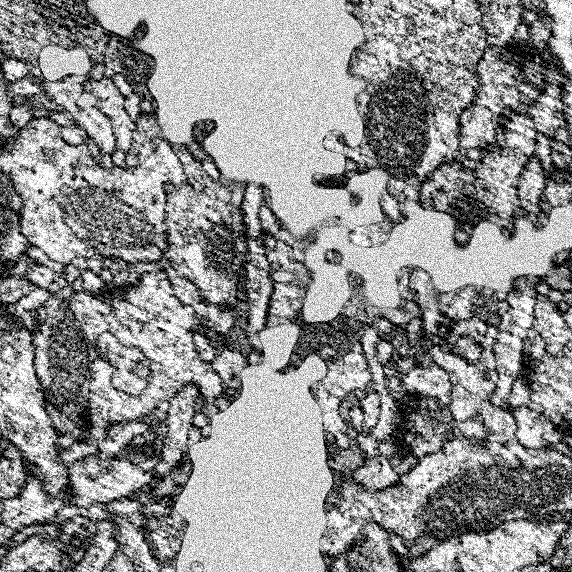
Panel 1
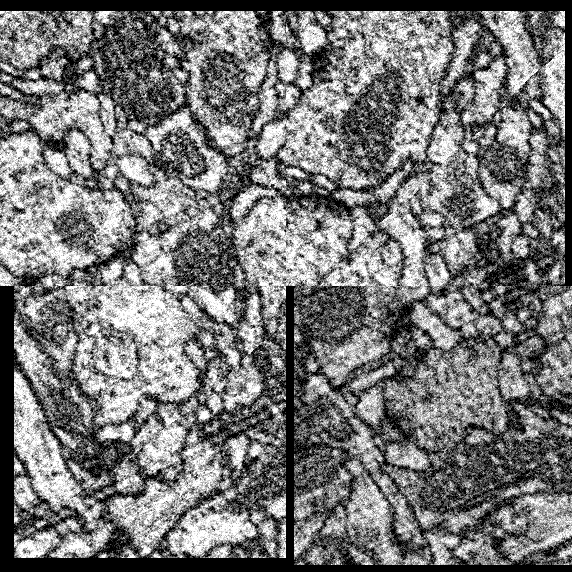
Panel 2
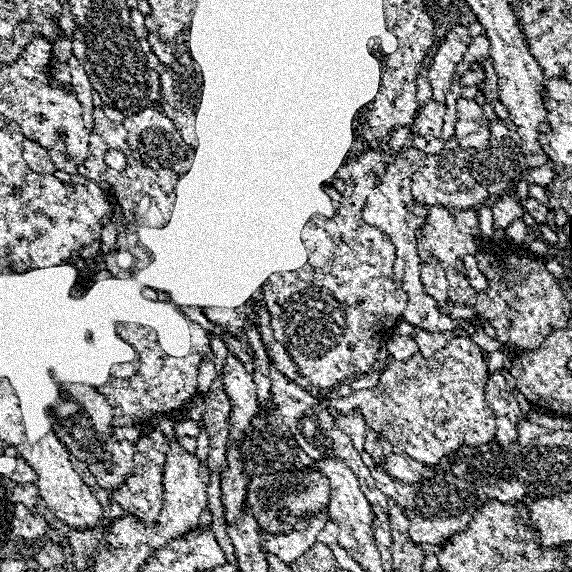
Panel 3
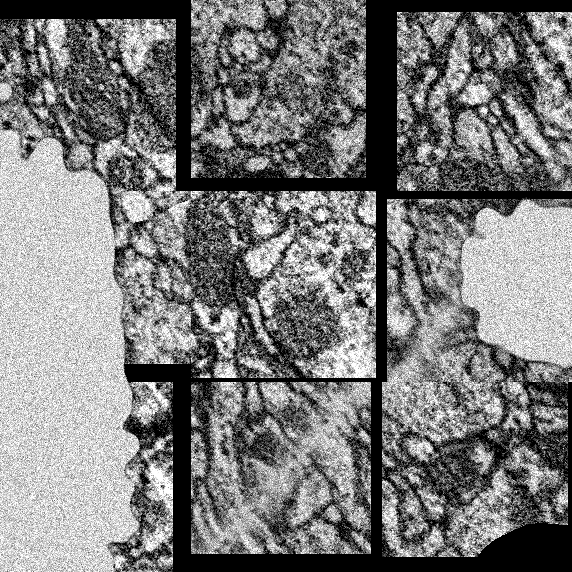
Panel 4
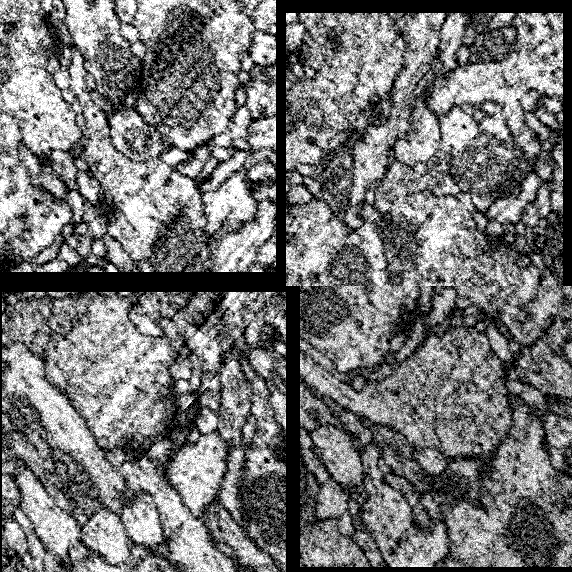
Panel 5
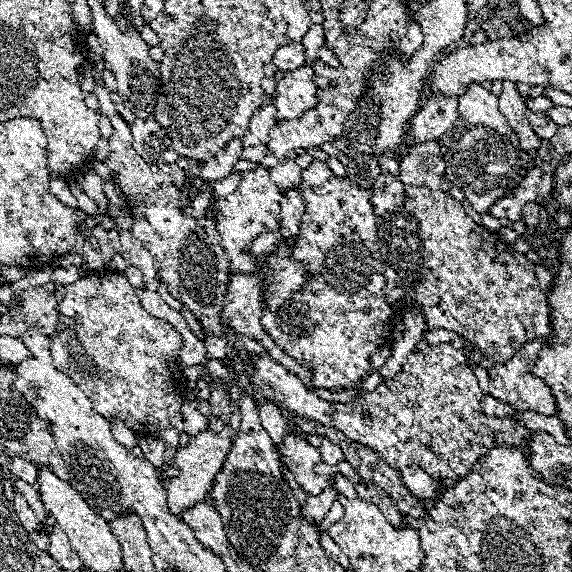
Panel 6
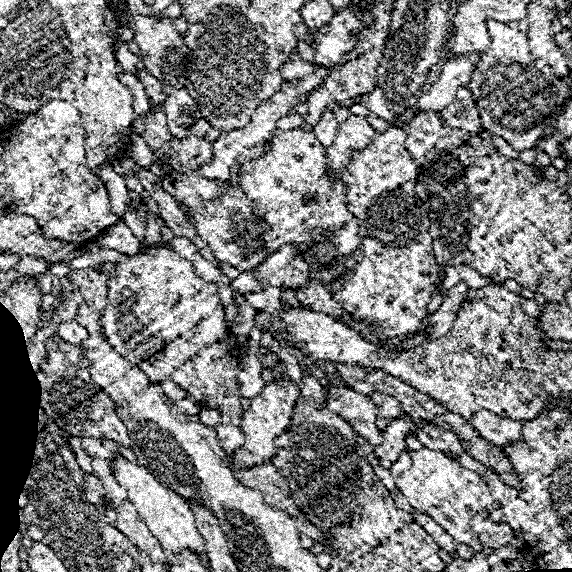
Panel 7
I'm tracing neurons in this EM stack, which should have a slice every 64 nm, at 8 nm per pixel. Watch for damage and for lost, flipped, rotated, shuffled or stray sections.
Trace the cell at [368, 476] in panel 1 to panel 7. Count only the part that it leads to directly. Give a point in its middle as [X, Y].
[500, 431]

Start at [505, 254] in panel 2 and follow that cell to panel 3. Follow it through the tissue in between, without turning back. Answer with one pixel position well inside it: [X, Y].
[507, 209]

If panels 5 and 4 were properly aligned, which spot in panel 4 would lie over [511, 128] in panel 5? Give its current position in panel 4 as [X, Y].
[499, 150]

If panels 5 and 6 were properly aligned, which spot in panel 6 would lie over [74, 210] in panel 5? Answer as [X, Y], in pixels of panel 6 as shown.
[96, 213]

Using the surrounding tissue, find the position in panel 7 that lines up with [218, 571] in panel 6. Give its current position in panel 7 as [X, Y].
[291, 533]

